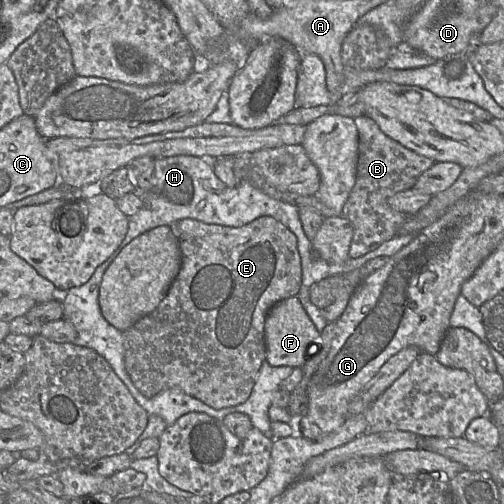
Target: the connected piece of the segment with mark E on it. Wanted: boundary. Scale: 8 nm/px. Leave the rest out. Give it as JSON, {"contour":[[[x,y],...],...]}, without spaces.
{"contour":[[[271,216],[258,217],[241,227],[206,224],[191,218],[174,221],[169,224],[169,227],[180,246],[182,256],[180,270],[158,307],[150,314],[139,319],[132,327],[123,331],[126,372],[134,386],[147,398],[154,397],[166,389],[177,388],[214,409],[242,404],[251,395],[261,365],[266,360],[264,327],[269,311],[278,302],[297,296],[301,287],[302,266],[297,248],[297,238],[285,225]]]}

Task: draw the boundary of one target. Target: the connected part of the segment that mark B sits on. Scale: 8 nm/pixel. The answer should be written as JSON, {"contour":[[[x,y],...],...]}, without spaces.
{"contour":[[[366,115],[354,118],[354,123],[358,131],[356,181],[340,216],[347,218],[354,229],[349,257],[359,258],[398,234],[409,215],[392,209],[388,199],[398,192],[412,189],[419,176],[435,161],[390,138]]]}

